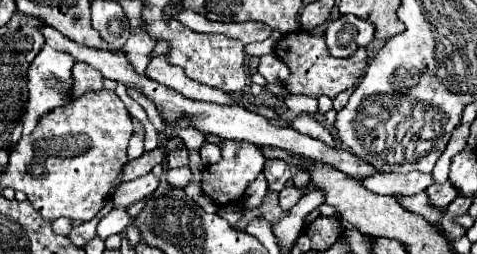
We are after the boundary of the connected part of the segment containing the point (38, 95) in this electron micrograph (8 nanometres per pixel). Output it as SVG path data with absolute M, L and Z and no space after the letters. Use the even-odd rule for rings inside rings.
M43 47L39 51L39 55L33 59L31 67L29 67L29 81L27 81L27 89L29 89L29 103L27 103L27 111L23 115L23 135L29 135L35 129L35 123L51 109L55 107L63 107L71 101L71 69L75 65L75 59L71 59L71 55L67 53L59 53L51 47Z

